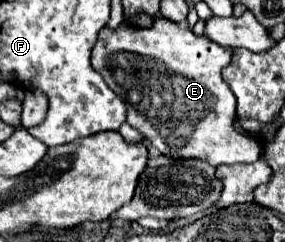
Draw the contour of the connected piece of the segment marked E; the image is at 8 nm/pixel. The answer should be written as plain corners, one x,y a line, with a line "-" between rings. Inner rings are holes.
160,17
152,29
128,29
124,21
116,31
104,27
92,49
92,67
104,77
116,95
124,97
128,105
128,123
162,155
180,159
204,157
204,161
214,167
222,163
254,163
262,153
262,145
256,137
246,137
234,131
232,121
236,117
236,97
222,79
222,69
232,61
232,53
230,47
218,45
208,37
198,37
188,27

